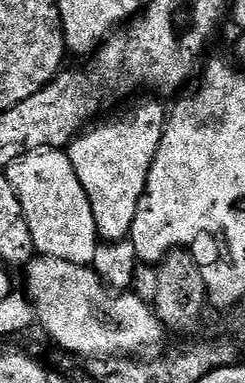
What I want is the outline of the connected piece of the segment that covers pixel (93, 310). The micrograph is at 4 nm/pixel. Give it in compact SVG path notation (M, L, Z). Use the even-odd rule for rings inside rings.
M38 254L24 268L24 294L33 304L36 322L62 347L75 355L84 357L100 357L102 355L140 356L148 347L157 347L167 338L165 326L157 316L156 310L148 302L145 303L134 293L118 293L109 290L101 278L93 271L92 266L75 265L71 261L63 261L59 257Z

